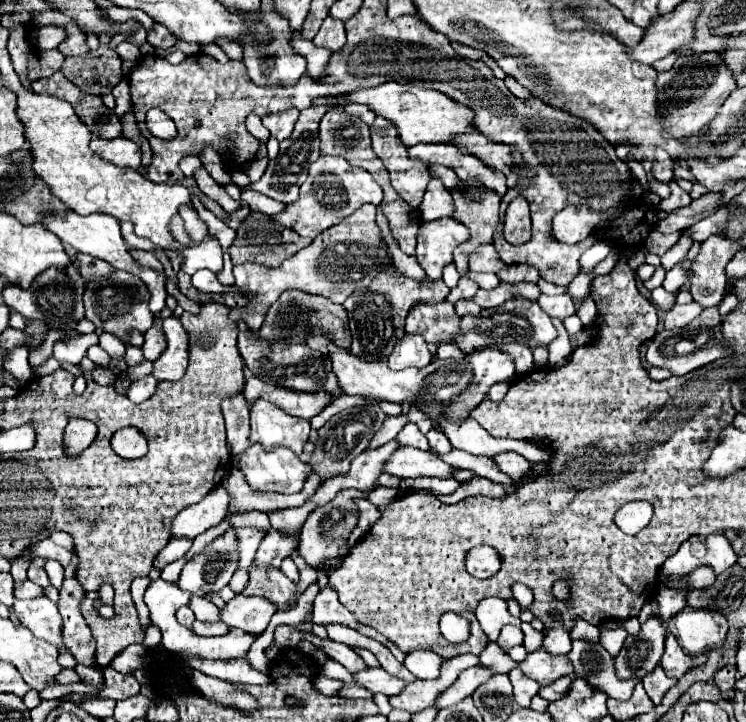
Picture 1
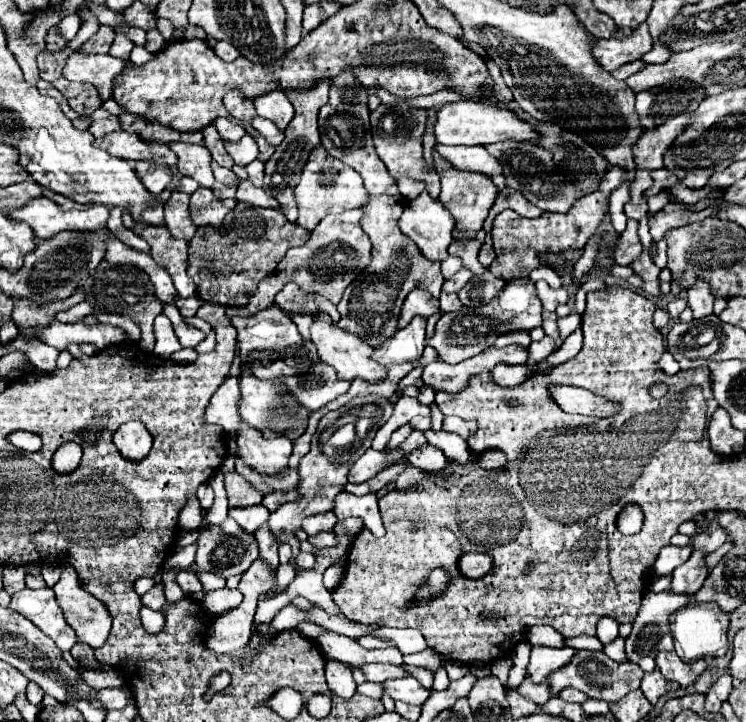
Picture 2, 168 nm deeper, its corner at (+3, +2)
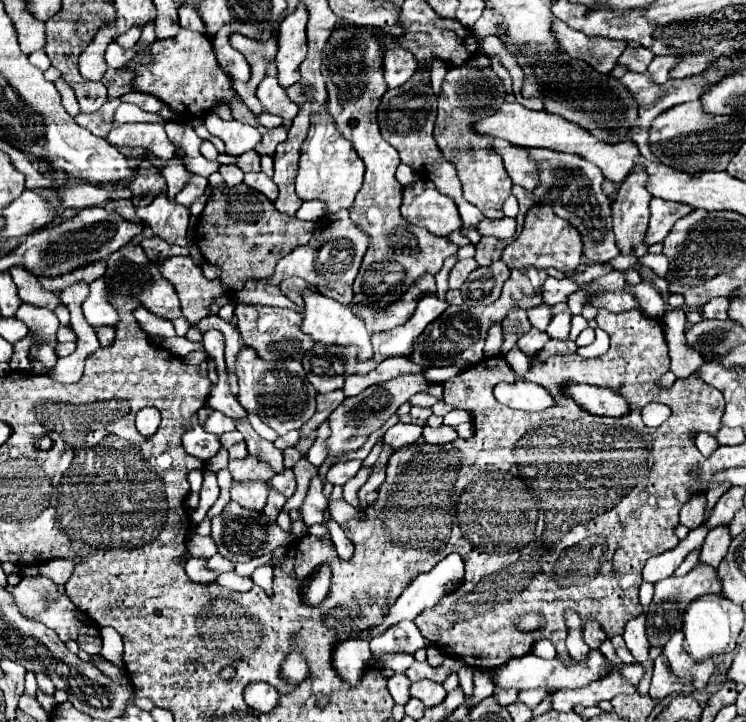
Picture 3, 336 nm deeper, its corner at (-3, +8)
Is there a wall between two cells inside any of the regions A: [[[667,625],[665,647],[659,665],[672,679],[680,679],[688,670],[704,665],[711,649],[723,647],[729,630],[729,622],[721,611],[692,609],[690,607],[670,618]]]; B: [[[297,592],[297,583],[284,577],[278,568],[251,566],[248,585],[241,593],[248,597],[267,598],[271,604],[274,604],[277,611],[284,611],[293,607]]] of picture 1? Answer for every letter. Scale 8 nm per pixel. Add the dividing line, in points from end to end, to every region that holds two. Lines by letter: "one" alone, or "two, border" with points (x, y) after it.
A: two, border (667, 633), (669, 632), (688, 653), (692, 655), (706, 653)
B: one

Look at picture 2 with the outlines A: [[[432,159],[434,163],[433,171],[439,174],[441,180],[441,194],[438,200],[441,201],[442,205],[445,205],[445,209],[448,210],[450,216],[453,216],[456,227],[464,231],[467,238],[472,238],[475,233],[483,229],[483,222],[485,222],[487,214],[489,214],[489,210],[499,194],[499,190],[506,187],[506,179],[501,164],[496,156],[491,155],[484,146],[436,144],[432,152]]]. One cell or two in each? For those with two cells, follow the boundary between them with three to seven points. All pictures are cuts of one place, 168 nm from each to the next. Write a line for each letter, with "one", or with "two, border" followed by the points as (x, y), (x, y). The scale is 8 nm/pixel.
A: two, border (434, 150), (454, 167), (484, 173), (499, 189)

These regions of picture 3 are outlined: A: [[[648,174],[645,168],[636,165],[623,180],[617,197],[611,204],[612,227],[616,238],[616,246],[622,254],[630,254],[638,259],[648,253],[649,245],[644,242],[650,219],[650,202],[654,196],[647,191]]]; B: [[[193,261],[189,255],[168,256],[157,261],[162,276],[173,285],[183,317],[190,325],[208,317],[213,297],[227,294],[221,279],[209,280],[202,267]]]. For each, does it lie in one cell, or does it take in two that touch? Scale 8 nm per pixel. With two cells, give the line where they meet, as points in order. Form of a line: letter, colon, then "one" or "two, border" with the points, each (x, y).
A: one
B: one

